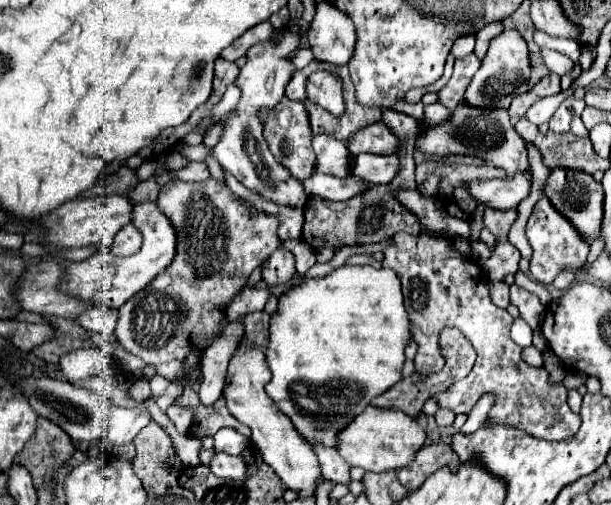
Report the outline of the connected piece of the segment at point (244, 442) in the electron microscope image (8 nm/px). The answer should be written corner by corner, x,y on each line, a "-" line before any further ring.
221,429
215,433
213,439
215,439
215,451
229,455
241,455
251,445
251,439
237,433
235,429

